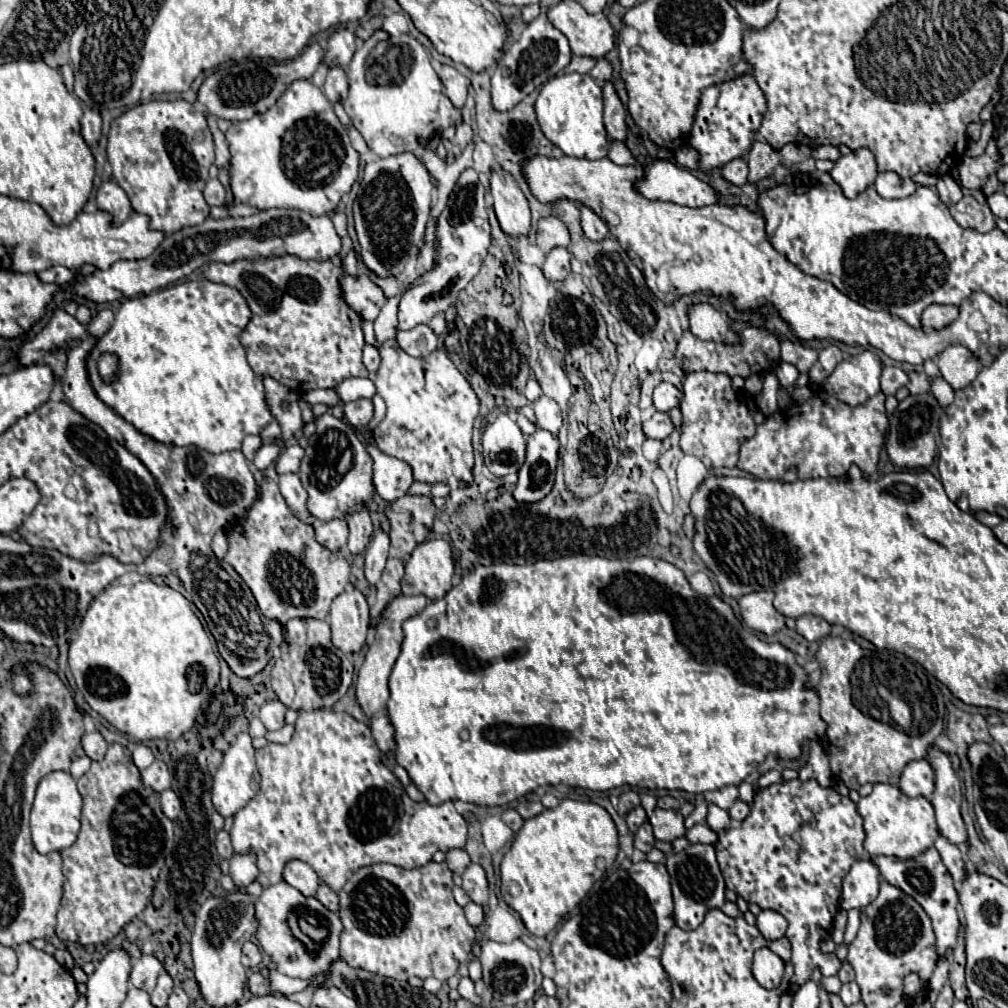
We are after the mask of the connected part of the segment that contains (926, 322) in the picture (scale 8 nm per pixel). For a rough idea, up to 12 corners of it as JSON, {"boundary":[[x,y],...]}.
{"boundary":[[929,305],[923,329],[943,329],[959,317],[957,305]]}

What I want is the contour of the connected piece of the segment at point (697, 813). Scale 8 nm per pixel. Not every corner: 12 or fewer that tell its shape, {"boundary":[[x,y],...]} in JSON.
{"boundary":[[705,801],[695,805],[693,813],[685,819],[685,827],[705,823]]}

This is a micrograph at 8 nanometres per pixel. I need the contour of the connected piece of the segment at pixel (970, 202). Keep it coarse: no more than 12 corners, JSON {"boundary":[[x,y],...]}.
{"boundary":[[967,195],[951,205],[953,219],[965,229],[989,233],[997,227],[985,203]]}

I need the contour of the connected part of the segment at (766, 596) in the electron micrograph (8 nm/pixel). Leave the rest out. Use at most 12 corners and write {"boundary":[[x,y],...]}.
{"boundary":[[771,591],[739,599],[743,621],[759,633],[773,635],[785,617],[773,607]]}

